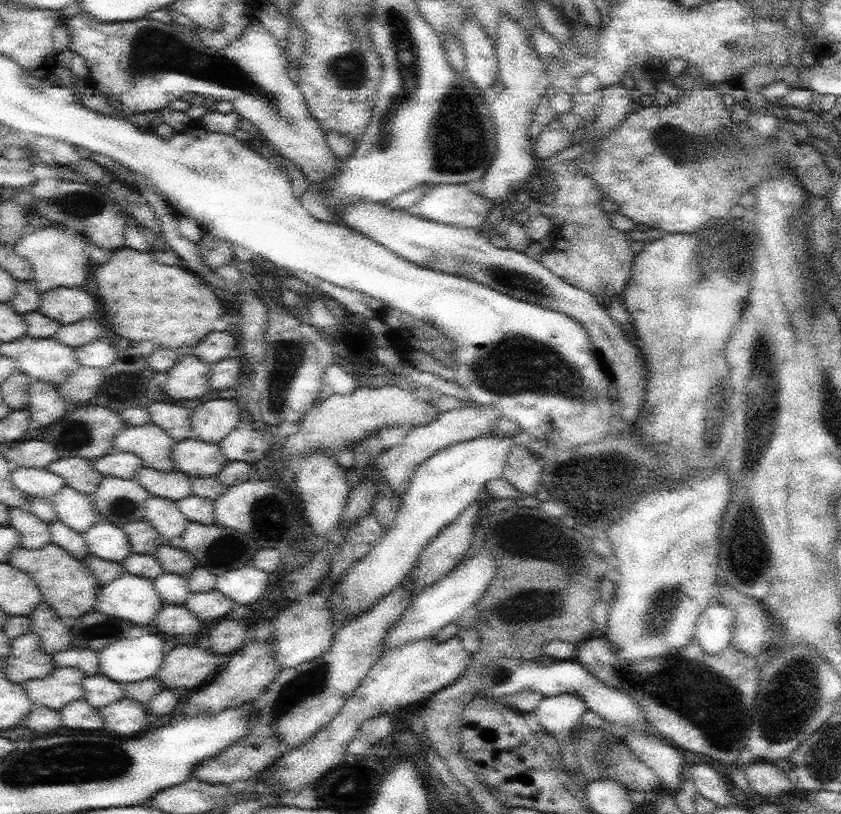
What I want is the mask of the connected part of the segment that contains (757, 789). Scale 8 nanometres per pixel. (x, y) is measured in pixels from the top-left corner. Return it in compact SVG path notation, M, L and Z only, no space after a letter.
M753 760L749 766L743 768L749 788L753 794L761 794L761 796L781 796L787 794L787 790L791 792L791 780L787 778L789 774L779 770L773 762L767 760Z

